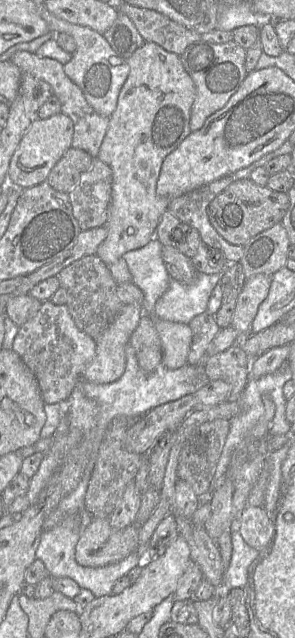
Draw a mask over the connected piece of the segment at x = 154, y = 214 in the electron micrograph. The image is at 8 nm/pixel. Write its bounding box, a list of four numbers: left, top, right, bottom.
[95,41,196,266]

